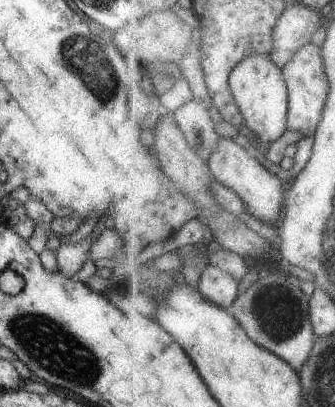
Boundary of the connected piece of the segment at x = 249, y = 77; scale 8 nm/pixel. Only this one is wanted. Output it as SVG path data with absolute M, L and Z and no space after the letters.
M249 53L237 65L236 72L230 80L233 93L246 118L246 124L256 136L256 144L271 144L285 135L289 130L290 91L284 69L271 55L265 53Z

